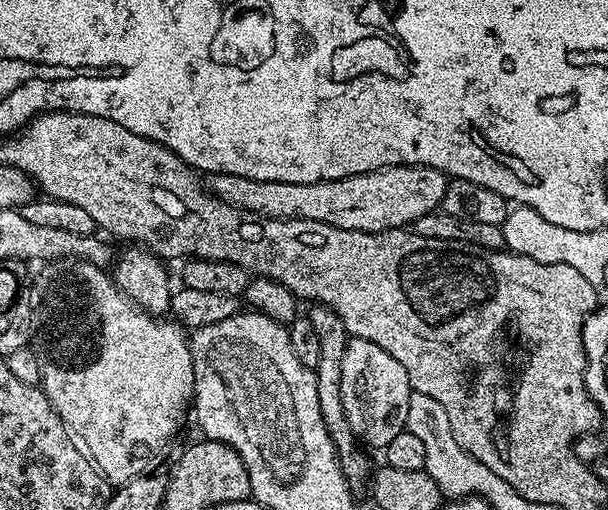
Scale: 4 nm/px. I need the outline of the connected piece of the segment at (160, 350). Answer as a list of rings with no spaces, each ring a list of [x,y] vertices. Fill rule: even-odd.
[[[74,259],[73,261],[66,261],[61,264],[62,267],[58,271],[58,280],[55,281],[54,284],[51,285],[50,288],[45,288],[44,291],[44,302],[40,308],[40,327],[46,330],[46,335],[50,339],[66,339],[62,343],[62,347],[58,347],[54,352],[46,351],[41,352],[40,359],[41,362],[38,364],[38,373],[40,376],[40,386],[42,392],[48,397],[48,401],[51,405],[54,406],[54,411],[59,415],[59,417],[64,420],[67,427],[70,428],[71,432],[76,436],[77,442],[81,444],[84,448],[87,455],[90,456],[95,467],[98,468],[99,471],[102,472],[104,478],[106,478],[107,483],[111,485],[121,485],[126,482],[132,481],[133,478],[136,478],[138,475],[144,475],[146,472],[149,472],[151,468],[155,466],[159,462],[157,460],[161,457],[162,454],[166,451],[166,446],[169,445],[170,442],[174,439],[174,434],[177,433],[178,430],[182,427],[182,418],[185,415],[188,415],[188,401],[193,400],[194,397],[194,366],[192,365],[192,353],[190,352],[190,340],[188,338],[187,328],[183,327],[181,323],[177,321],[171,321],[166,317],[159,317],[156,315],[150,315],[147,311],[142,310],[142,308],[136,306],[135,303],[132,302],[131,299],[127,299],[125,295],[119,291],[118,286],[114,284],[113,278],[103,268],[97,267],[96,265],[92,265],[87,259]]]

